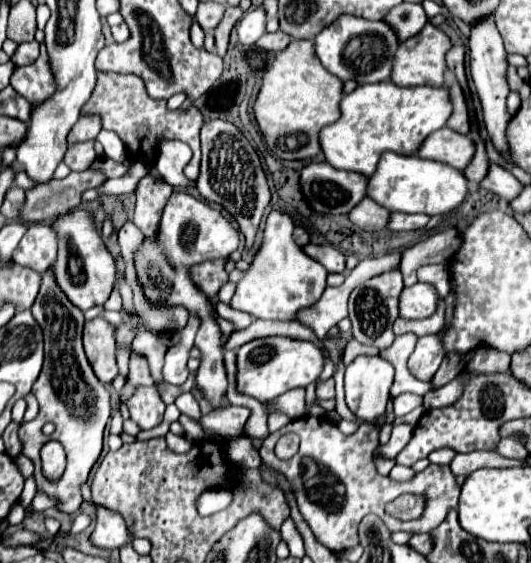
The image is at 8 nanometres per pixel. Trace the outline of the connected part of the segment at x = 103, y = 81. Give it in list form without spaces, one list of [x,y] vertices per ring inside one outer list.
[[[99,73],[97,87],[83,107],[83,113],[99,113],[103,119],[103,129],[115,131],[121,141],[127,147],[127,157],[151,163],[154,161],[158,151],[159,139],[179,139],[187,143],[193,151],[191,161],[185,167],[185,177],[195,181],[199,175],[199,129],[203,127],[205,117],[195,109],[189,107],[187,111],[167,111],[167,101],[163,99],[151,99],[145,91],[143,81],[137,75],[117,75],[117,73]]]

